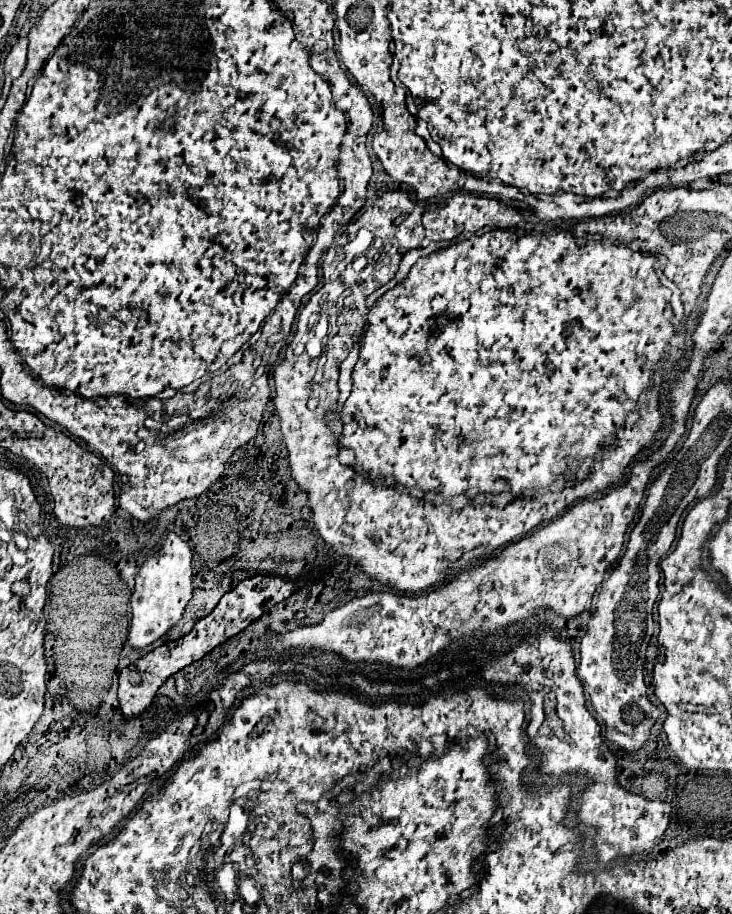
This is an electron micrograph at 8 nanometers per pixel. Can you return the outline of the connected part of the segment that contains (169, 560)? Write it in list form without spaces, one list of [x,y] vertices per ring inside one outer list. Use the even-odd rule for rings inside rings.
[[[170,533],[160,553],[150,557],[136,575],[136,587],[132,593],[132,623],[128,633],[130,647],[142,651],[144,647],[160,639],[170,627],[174,627],[182,619],[184,609],[190,603],[192,595],[194,595],[192,549],[178,535]]]

